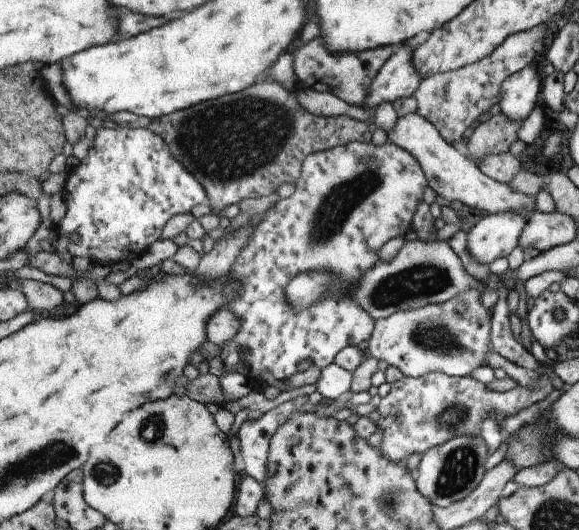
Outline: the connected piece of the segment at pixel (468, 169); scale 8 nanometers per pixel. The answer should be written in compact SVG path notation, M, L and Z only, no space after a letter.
M405 115L399 117L395 121L395 125L387 131L387 141L409 151L417 163L421 165L421 171L427 177L429 189L435 189L437 195L441 195L447 201L459 201L463 203L465 209L481 209L487 211L489 215L499 215L499 213L509 213L515 211L523 217L529 217L535 211L535 199L533 197L525 197L519 195L515 191L509 189L509 185L499 183L487 175L483 175L477 165L469 159L459 155L435 129L435 125L431 125L427 119L423 119L421 115Z

